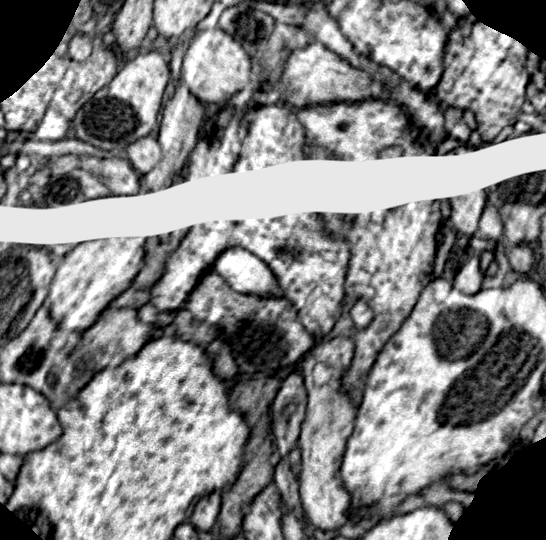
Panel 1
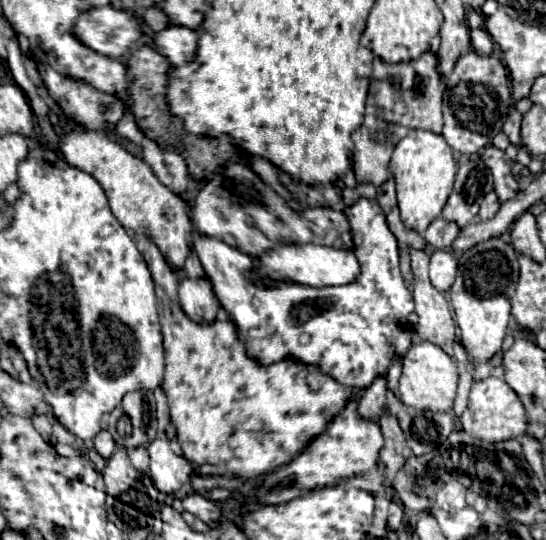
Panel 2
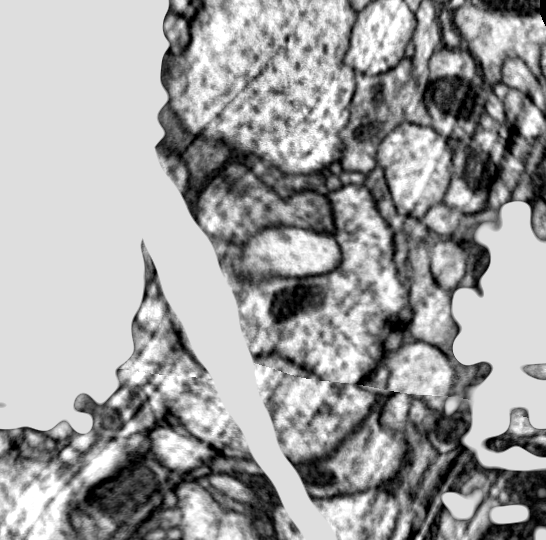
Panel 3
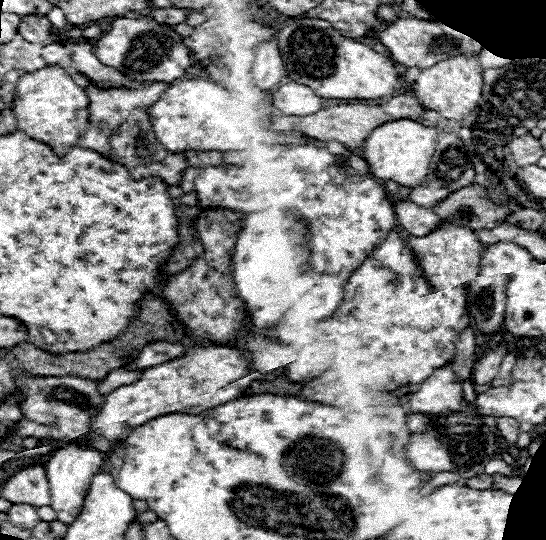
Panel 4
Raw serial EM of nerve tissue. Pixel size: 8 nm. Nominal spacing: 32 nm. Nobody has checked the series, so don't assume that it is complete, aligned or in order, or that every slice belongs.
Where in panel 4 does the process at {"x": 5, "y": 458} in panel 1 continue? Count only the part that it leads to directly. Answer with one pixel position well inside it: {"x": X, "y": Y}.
{"x": 6, "y": 123}

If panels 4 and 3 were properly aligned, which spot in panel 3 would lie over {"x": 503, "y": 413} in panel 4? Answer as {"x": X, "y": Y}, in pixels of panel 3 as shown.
{"x": 185, "y": 509}

